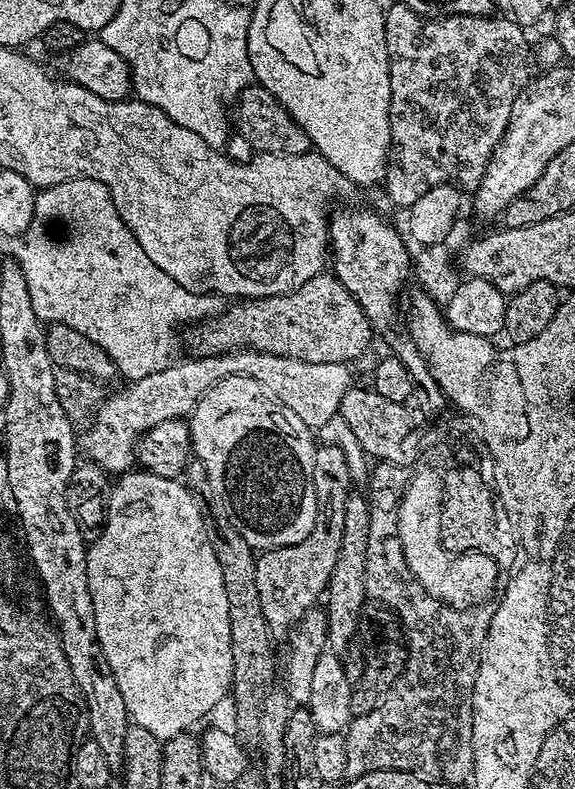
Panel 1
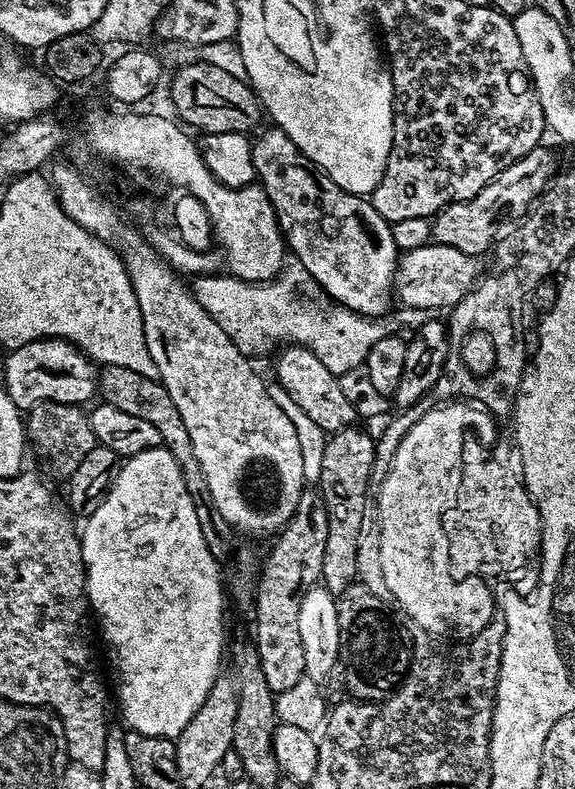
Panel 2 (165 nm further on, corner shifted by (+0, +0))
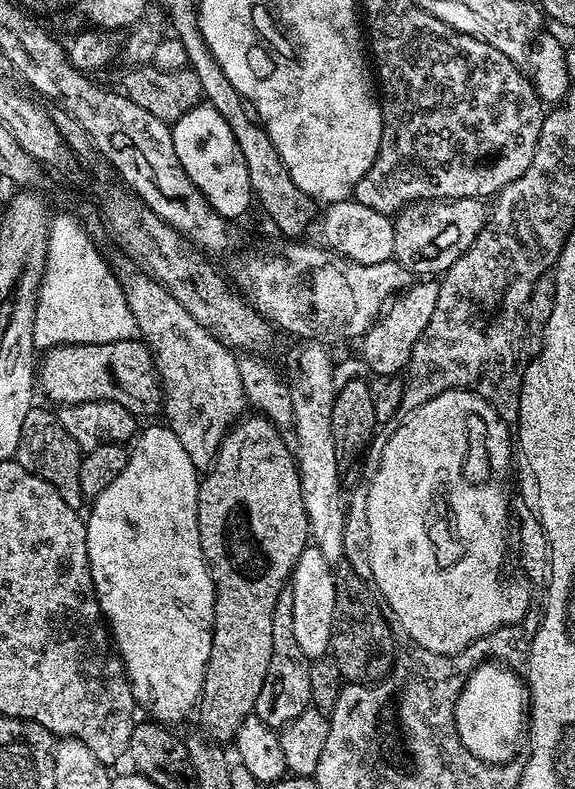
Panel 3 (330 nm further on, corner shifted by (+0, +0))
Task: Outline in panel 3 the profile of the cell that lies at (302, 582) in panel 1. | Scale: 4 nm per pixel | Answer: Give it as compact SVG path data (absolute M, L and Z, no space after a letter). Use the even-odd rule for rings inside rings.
M284 587L278 594L278 602L274 602L272 611L274 626L272 627L272 653L270 666L266 674L266 682L256 699L255 716L266 726L283 730L298 714L302 714L312 703L310 698L310 658L302 654L302 646L294 639L294 598L291 587Z

